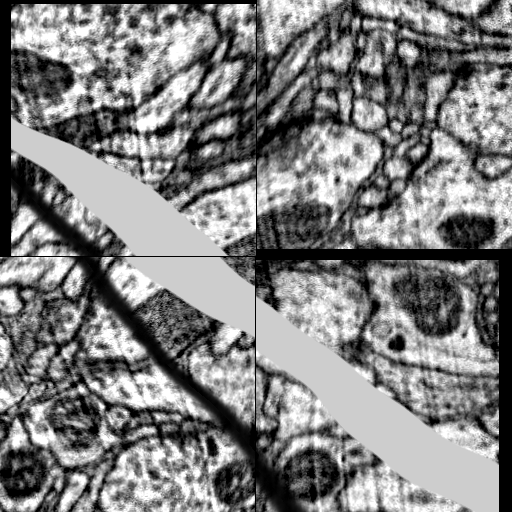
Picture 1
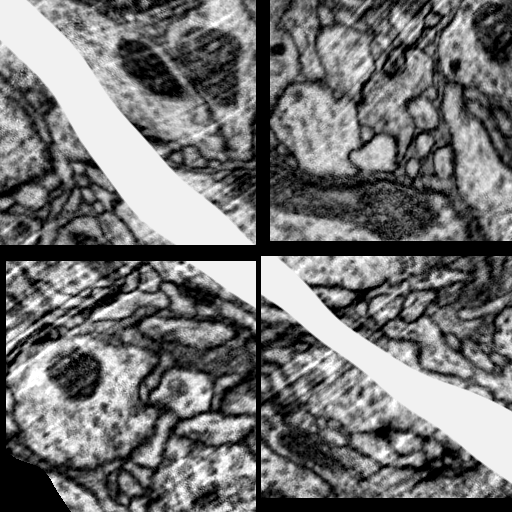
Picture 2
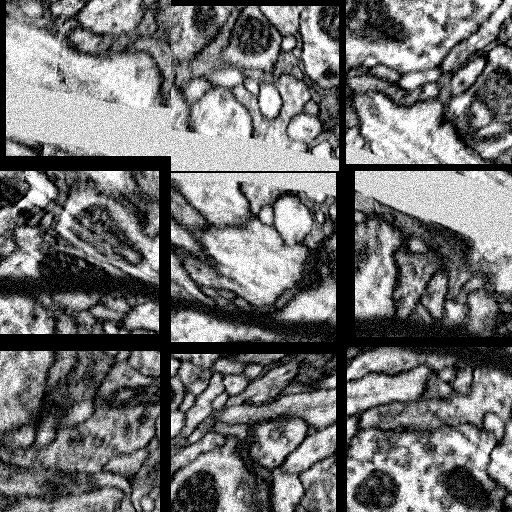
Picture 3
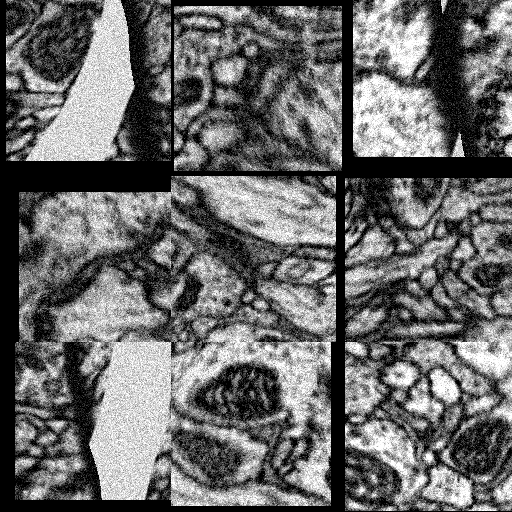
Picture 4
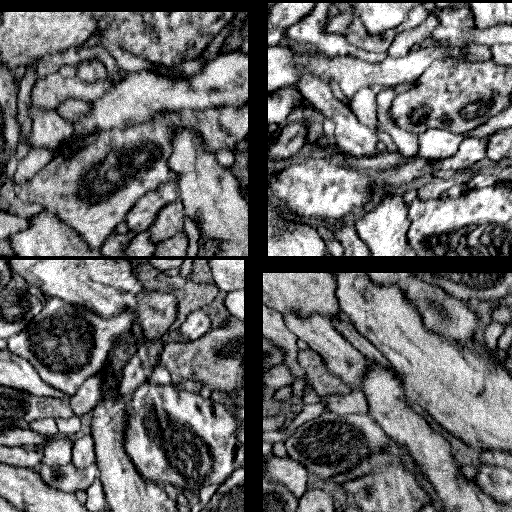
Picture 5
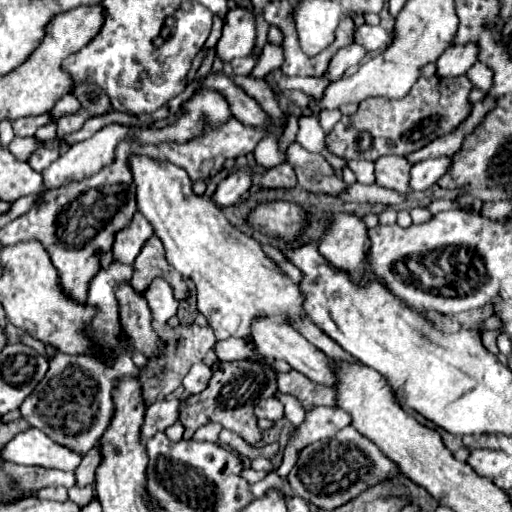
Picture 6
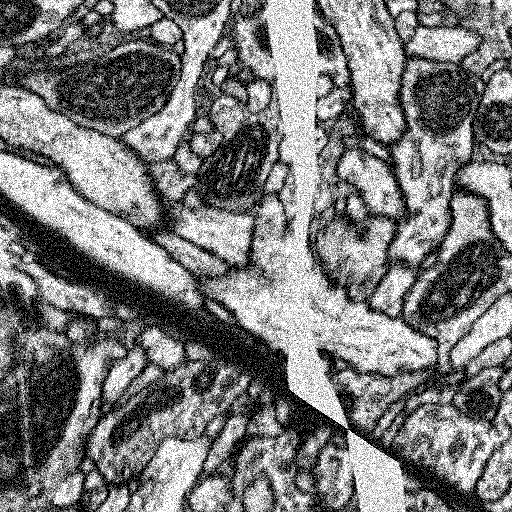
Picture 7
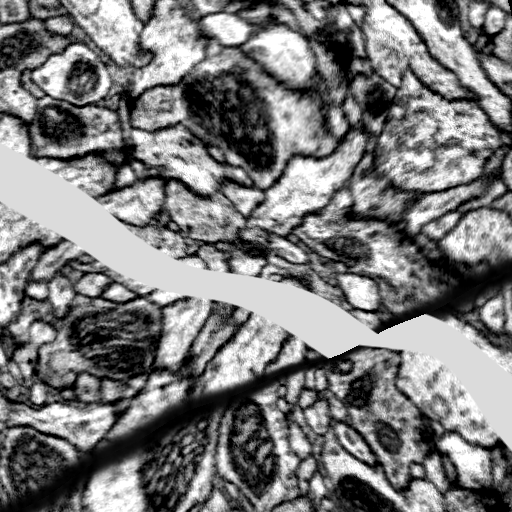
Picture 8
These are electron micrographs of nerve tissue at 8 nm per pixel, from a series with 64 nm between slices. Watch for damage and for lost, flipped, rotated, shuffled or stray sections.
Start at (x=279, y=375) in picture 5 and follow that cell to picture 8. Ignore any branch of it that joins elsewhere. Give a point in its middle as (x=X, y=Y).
(x=86, y=388)

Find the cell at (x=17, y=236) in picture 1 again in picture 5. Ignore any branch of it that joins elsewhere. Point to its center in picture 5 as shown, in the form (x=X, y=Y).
(x=47, y=130)

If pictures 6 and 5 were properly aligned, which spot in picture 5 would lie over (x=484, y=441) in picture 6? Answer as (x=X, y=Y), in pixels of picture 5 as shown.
(x=499, y=459)

